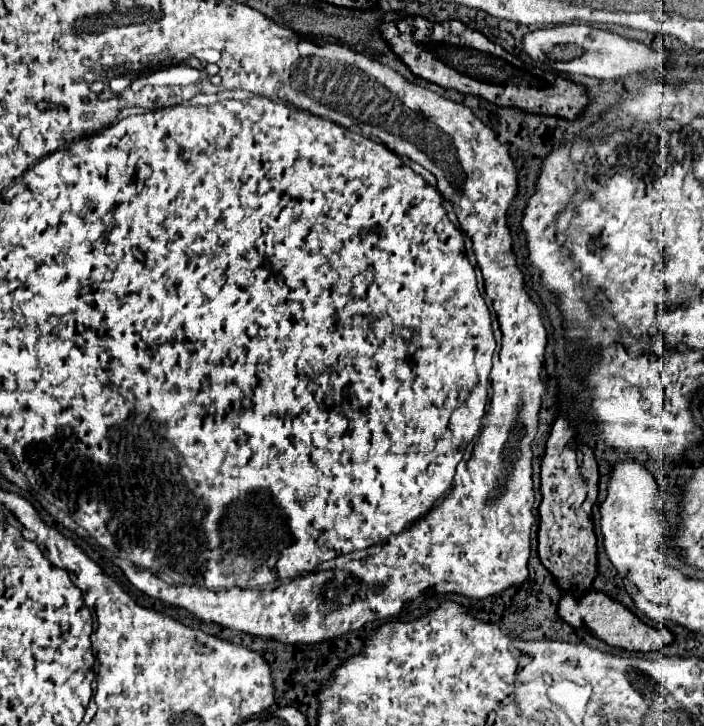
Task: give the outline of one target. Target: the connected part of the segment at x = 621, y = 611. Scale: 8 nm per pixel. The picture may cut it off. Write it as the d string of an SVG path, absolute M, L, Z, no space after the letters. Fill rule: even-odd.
M588 592L580 600L574 600L570 594L564 594L558 604L558 614L562 620L566 620L572 628L588 630L592 636L598 636L602 642L614 648L622 648L628 652L660 652L666 644L664 632L644 624L638 620L630 610L626 610L620 602L614 602L602 592Z

